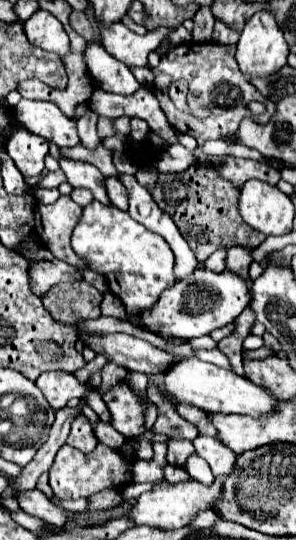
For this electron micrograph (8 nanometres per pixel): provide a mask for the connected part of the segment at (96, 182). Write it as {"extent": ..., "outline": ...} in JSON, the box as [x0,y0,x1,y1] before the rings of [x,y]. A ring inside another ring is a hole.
{"extent":[61,158,111,204],"outline":[[[63,158],[61,162],[61,170],[67,174],[67,182],[73,186],[73,188],[81,188],[81,186],[87,186],[95,200],[103,202],[103,204],[111,204],[109,202],[109,196],[107,196],[107,188],[105,188],[105,176],[89,162],[79,162],[79,160],[69,160],[69,158]]]}

